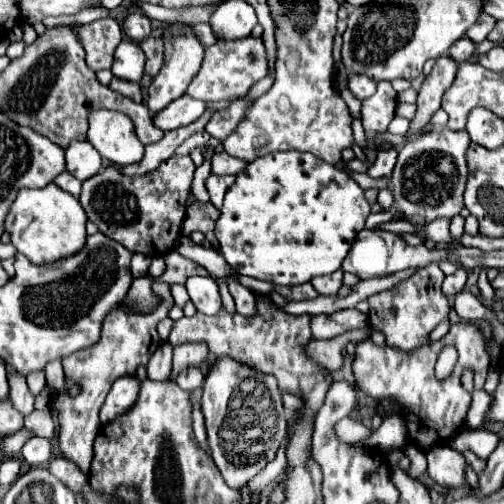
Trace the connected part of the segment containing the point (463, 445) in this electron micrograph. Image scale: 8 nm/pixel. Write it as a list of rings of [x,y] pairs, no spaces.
[[[465,430],[461,434],[453,434],[447,444],[455,450],[471,450],[473,454],[477,454],[477,458],[487,460],[489,454],[497,448],[497,436],[489,430]]]

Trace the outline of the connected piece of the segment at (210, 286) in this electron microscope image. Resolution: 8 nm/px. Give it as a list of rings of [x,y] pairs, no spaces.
[[[189,276],[185,286],[191,296],[191,302],[199,312],[215,314],[221,308],[219,288],[211,276]]]

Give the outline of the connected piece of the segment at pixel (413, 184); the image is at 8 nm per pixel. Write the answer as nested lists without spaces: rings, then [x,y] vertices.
[[[431,130],[417,136],[399,150],[393,176],[389,180],[389,190],[393,192],[393,202],[403,218],[421,216],[425,222],[435,218],[451,218],[463,208],[463,190],[469,176],[465,152],[471,140],[465,130]]]

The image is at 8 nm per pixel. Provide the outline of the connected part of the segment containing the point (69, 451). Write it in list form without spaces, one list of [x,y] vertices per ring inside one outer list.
[[[155,282],[153,290],[161,298],[161,304],[155,308],[153,318],[149,318],[149,314],[139,314],[127,307],[117,306],[103,324],[99,344],[87,348],[85,352],[75,352],[73,356],[63,360],[65,390],[57,392],[53,402],[59,414],[59,448],[65,458],[73,460],[83,470],[83,474],[89,472],[89,456],[93,460],[93,442],[99,432],[97,412],[105,402],[111,384],[121,376],[129,376],[131,372],[136,372],[141,364],[147,364],[161,344],[161,338],[157,334],[157,322],[169,316],[173,296],[169,292],[169,284]]]

